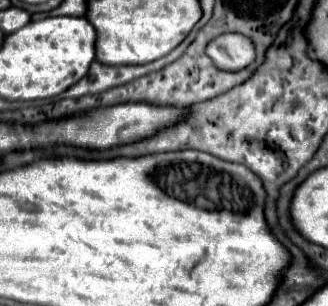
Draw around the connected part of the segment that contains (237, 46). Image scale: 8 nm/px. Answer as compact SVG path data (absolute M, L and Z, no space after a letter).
M226 33L216 37L206 47L208 57L216 63L216 67L224 71L240 71L250 65L252 59L256 59L256 51L252 45L252 39L240 35L240 33Z

